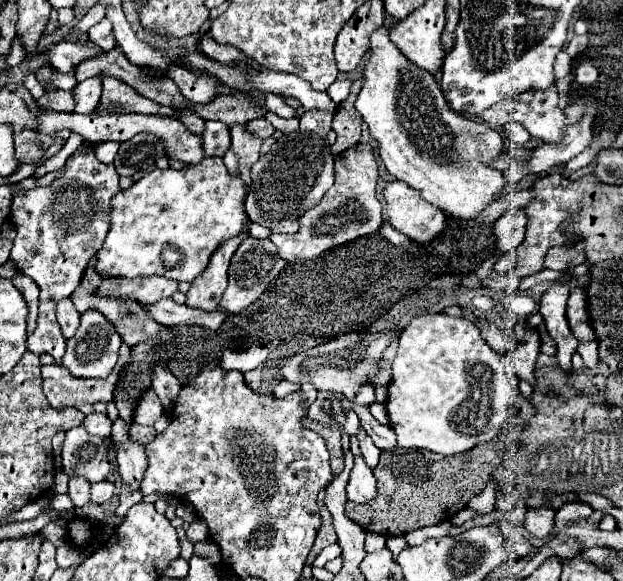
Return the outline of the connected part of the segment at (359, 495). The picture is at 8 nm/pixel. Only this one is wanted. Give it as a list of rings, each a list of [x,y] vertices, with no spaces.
[[[350,437],[350,450],[354,455],[354,469],[346,485],[346,493],[348,493],[348,499],[356,503],[366,503],[376,495],[376,479],[372,469],[364,463],[356,437]]]

